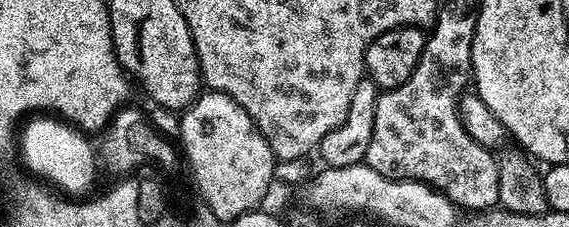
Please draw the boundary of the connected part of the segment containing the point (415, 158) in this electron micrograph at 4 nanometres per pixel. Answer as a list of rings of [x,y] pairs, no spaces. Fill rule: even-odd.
[[[464,16],[436,17],[424,41],[422,58],[414,66],[414,74],[402,86],[380,92],[374,110],[374,138],[366,150],[363,163],[369,164],[378,174],[391,180],[417,180],[435,188],[460,210],[492,210],[499,205],[497,157],[484,148],[466,130],[460,121],[458,101],[470,84],[472,75],[472,43],[475,19]]]

